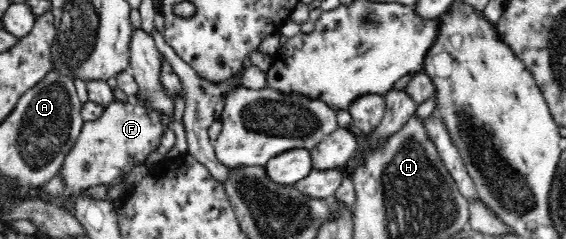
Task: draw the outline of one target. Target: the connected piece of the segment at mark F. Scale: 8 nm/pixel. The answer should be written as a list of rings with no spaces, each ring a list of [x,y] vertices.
[[[116,100],[98,119],[83,123],[74,146],[64,159],[58,176],[62,177],[67,193],[80,193],[92,186],[108,186],[128,175],[134,166],[144,163],[152,150],[157,152],[164,129],[156,110],[144,108],[133,100],[127,104]]]

